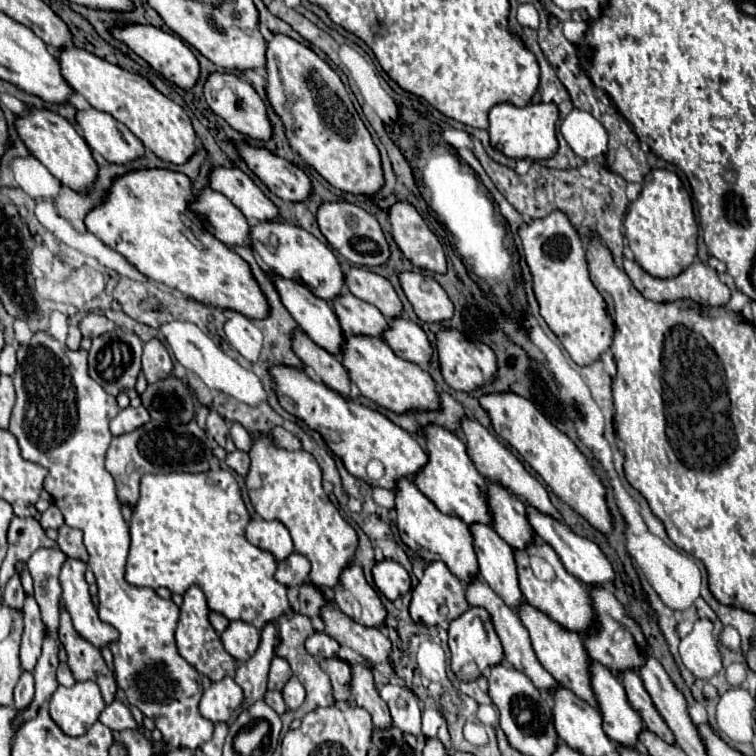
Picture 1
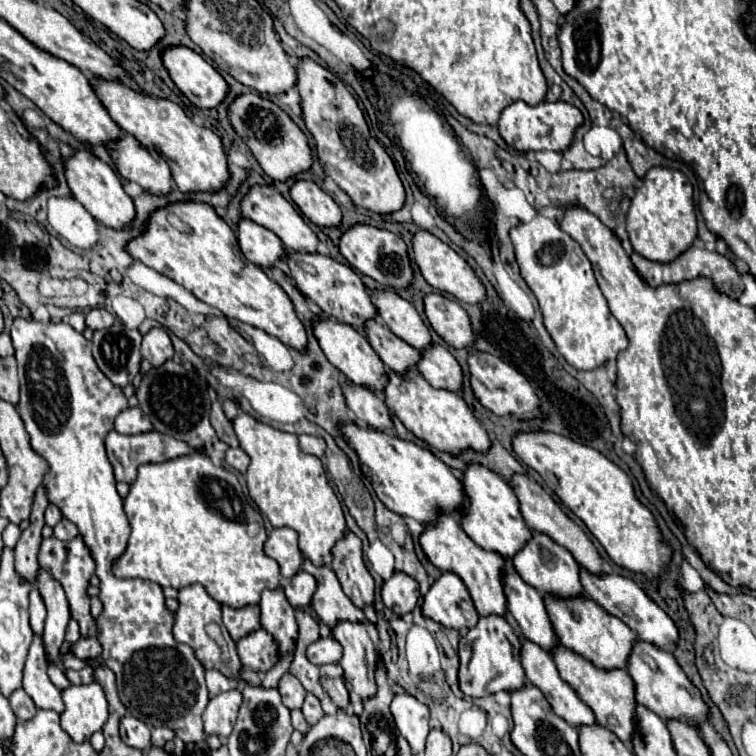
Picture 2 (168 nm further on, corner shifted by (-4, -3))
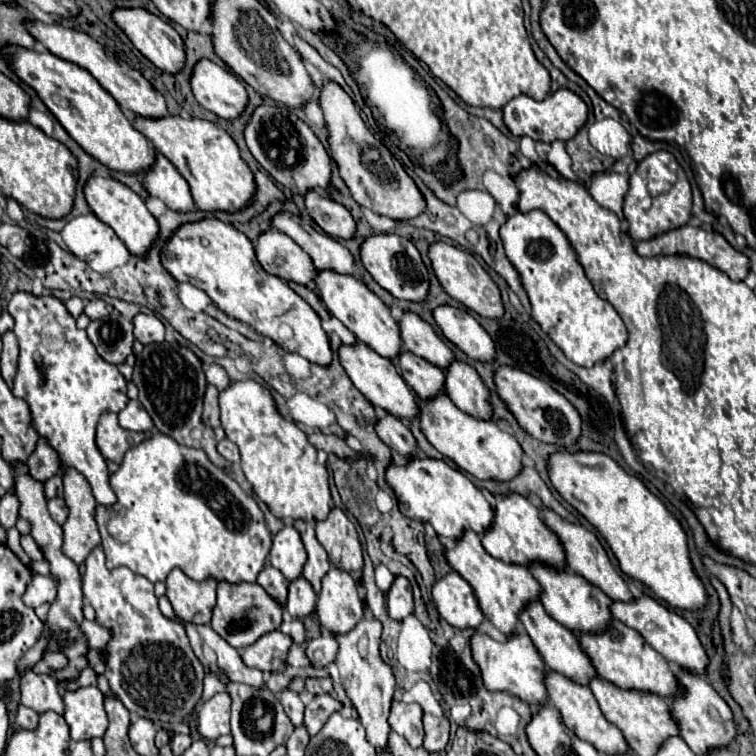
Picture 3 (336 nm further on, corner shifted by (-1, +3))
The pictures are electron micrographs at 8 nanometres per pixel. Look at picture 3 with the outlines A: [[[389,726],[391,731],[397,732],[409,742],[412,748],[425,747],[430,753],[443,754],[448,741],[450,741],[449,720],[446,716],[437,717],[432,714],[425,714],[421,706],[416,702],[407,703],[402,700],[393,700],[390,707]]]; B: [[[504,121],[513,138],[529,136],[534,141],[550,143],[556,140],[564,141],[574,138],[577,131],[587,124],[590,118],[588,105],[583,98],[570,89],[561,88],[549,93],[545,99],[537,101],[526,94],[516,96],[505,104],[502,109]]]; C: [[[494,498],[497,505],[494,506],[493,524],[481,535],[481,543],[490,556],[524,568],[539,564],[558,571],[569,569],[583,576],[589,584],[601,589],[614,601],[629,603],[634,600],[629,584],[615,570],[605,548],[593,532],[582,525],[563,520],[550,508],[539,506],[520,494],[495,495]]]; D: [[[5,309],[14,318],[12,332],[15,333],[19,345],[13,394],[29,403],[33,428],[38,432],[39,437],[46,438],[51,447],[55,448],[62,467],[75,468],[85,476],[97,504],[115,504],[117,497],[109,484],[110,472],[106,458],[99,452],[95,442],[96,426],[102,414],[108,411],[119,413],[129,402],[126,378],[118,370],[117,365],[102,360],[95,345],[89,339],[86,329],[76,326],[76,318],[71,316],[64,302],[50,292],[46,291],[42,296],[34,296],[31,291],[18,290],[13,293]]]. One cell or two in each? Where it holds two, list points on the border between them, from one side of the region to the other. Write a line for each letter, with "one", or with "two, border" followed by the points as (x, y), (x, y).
A: two, border (424, 713), (421, 717), (424, 732), (422, 746)
B: one
C: two, border (540, 506), (542, 519), (556, 534), (564, 549), (568, 568)
D: one

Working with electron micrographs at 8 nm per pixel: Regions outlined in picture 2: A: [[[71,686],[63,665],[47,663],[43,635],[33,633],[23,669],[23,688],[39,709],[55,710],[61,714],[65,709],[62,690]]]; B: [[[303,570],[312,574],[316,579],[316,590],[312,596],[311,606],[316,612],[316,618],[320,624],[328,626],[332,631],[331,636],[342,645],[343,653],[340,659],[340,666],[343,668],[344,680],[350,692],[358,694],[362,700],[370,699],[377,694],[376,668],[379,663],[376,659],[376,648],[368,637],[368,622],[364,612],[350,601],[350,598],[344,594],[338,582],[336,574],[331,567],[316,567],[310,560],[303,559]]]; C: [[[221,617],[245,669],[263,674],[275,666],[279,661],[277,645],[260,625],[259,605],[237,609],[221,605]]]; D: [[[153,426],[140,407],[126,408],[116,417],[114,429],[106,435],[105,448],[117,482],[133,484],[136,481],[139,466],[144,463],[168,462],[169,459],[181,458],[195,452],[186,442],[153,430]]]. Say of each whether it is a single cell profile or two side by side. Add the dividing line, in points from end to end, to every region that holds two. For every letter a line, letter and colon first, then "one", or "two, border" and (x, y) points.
A: two, border (49, 663), (46, 669), (47, 676), (60, 691)
B: two, border (365, 623), (340, 621), (332, 630)
C: two, border (261, 627), (247, 633), (235, 642)
D: two, border (112, 429), (125, 434), (152, 430)

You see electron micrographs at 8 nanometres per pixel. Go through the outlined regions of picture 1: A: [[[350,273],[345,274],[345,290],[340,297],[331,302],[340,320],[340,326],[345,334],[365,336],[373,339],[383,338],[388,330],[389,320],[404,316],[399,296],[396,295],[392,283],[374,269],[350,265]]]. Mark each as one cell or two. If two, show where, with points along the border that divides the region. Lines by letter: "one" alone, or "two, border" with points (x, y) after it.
A: two, border (346, 289), (360, 299), (369, 302), (388, 320)

